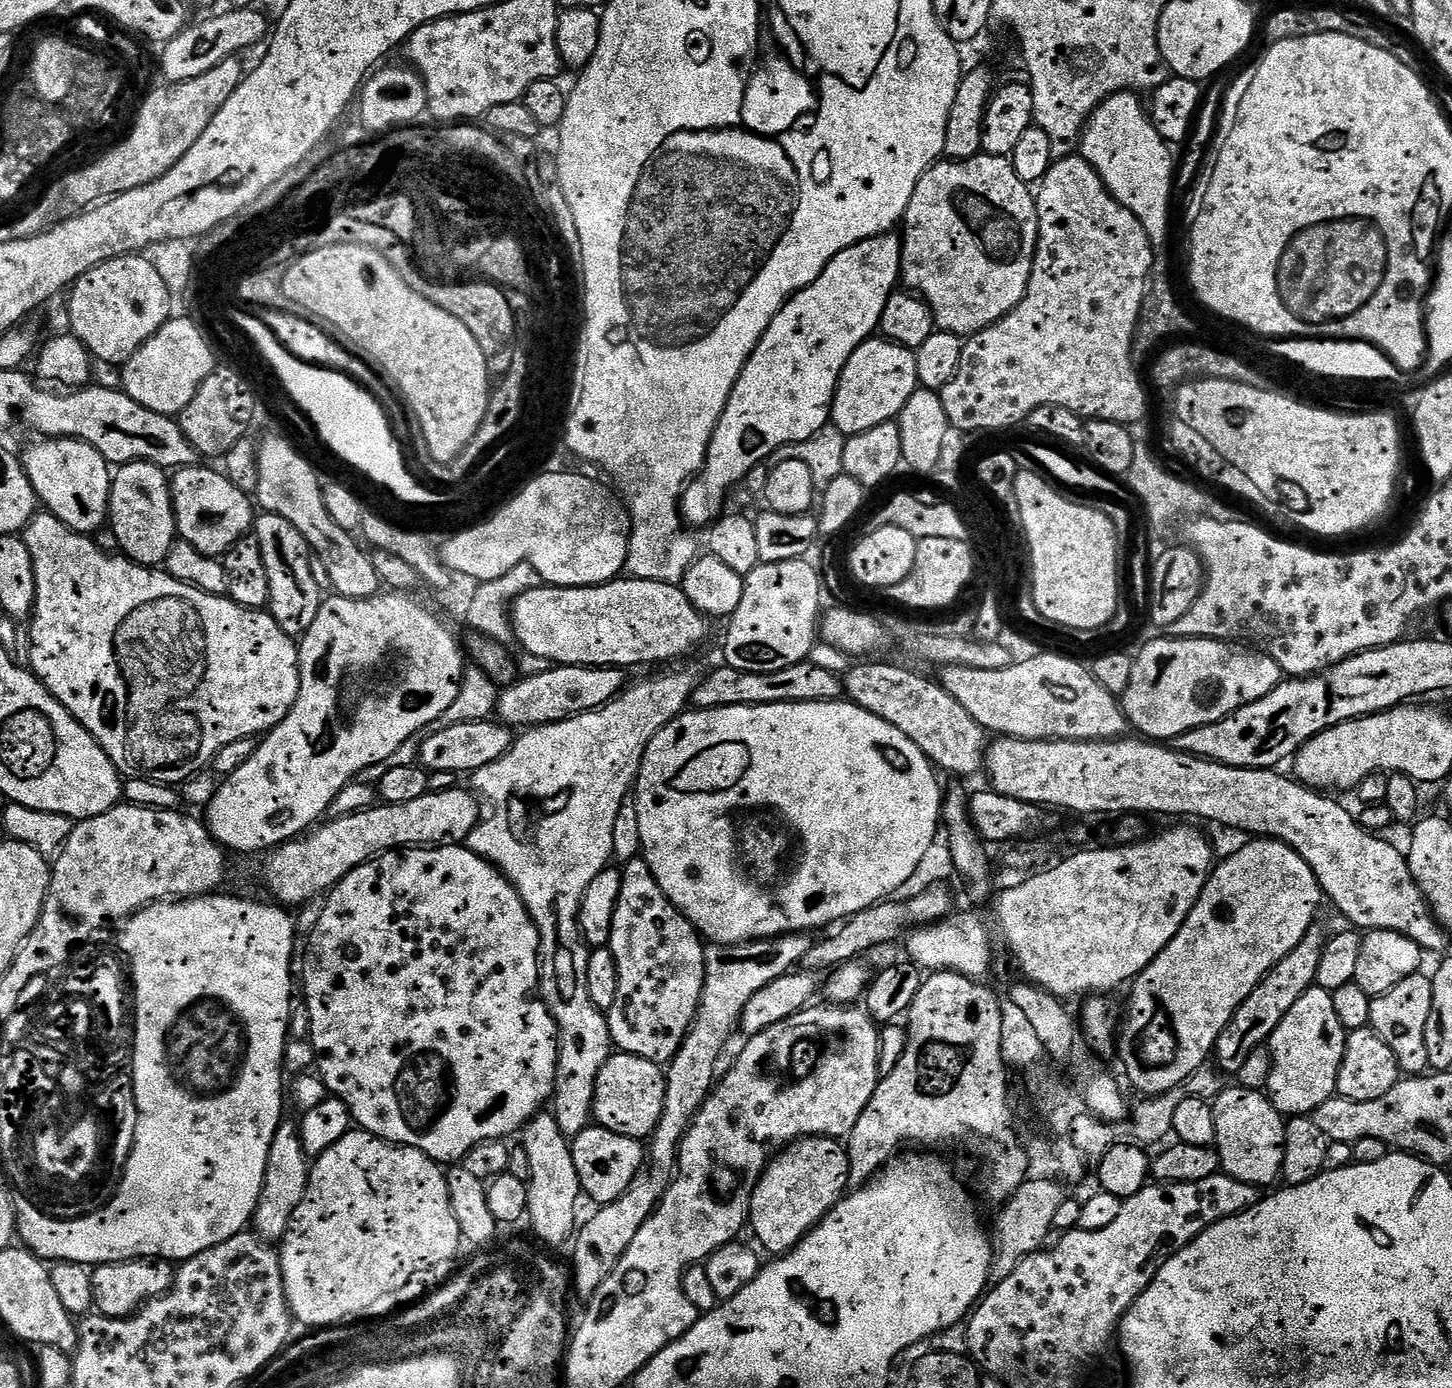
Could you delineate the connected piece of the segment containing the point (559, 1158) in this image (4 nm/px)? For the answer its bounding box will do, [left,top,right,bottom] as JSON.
[523,1110,582,1249]

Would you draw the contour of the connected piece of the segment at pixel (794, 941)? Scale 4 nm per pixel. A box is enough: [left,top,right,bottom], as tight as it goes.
[570,934,814,1298]

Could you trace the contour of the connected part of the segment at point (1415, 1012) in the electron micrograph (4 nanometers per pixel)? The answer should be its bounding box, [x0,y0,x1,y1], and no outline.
[1370,975,1432,1077]

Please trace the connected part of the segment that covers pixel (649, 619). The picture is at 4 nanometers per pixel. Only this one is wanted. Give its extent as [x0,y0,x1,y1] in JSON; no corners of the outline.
[510,578,709,670]

